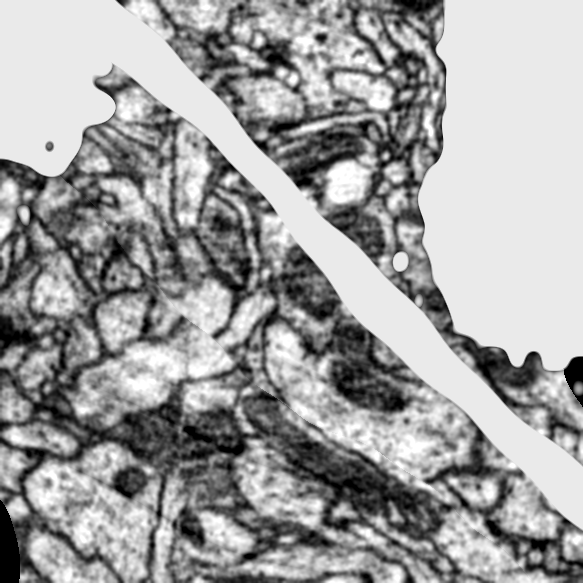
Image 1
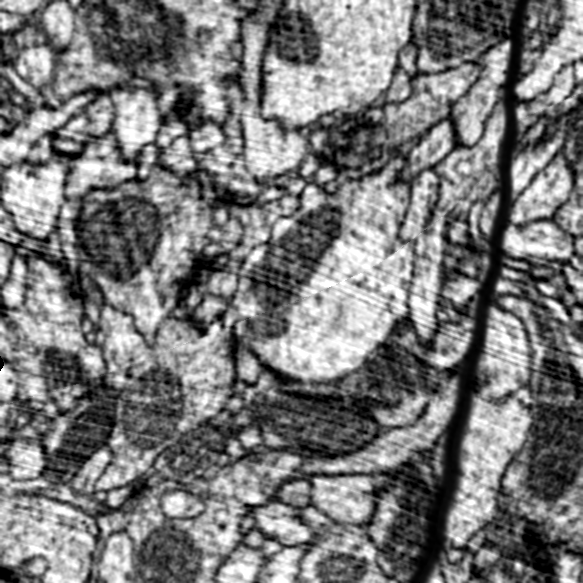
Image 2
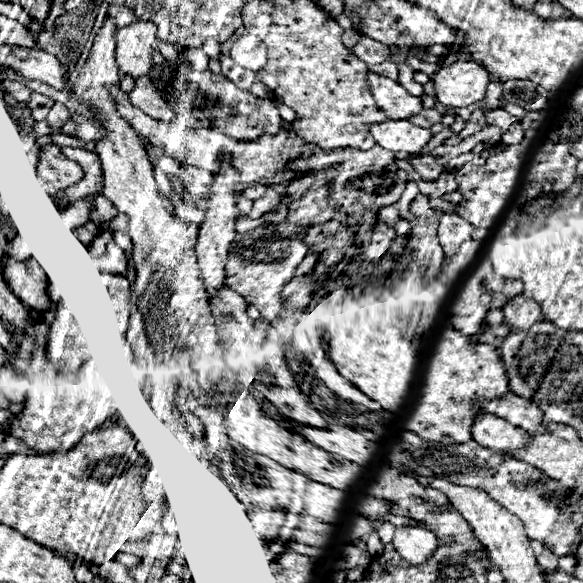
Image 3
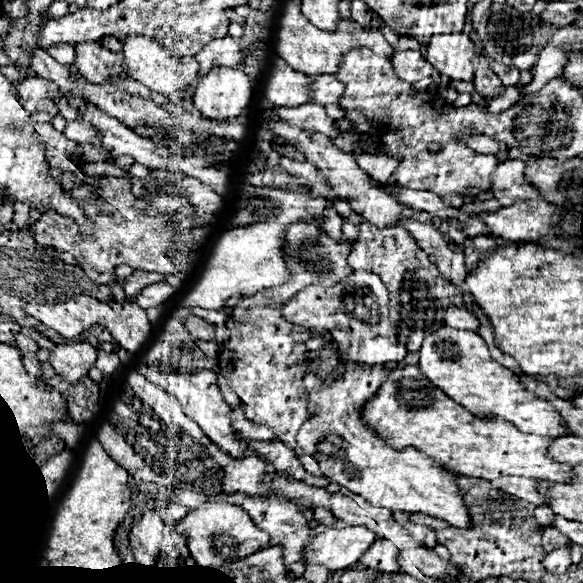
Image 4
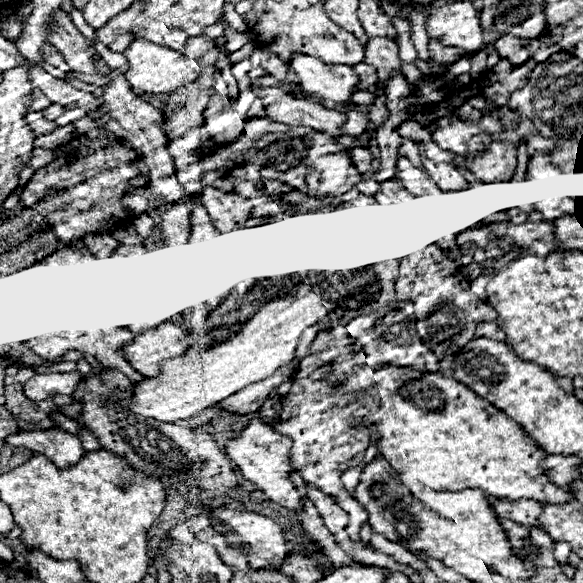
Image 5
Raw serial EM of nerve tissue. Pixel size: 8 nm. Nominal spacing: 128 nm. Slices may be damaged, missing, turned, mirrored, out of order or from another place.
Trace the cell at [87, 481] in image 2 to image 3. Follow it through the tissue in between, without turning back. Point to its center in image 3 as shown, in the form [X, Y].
[146, 96]

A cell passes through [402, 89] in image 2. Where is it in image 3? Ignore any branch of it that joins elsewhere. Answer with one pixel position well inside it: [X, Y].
[523, 314]

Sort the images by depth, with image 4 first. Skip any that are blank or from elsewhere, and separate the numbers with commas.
4, 5, 1, 3, 2

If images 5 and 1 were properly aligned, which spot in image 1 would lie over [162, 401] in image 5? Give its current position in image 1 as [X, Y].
[149, 383]

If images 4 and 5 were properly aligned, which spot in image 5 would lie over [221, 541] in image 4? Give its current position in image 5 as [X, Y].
[244, 551]

